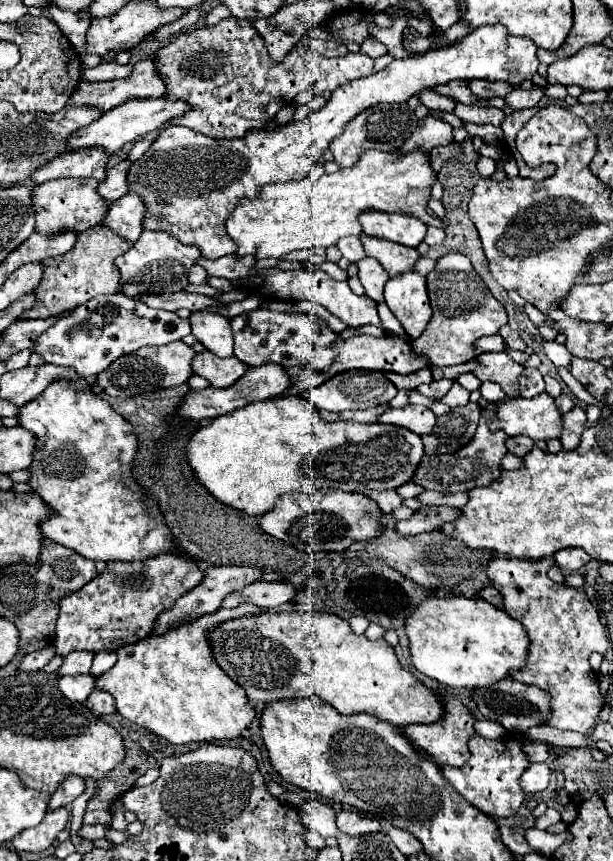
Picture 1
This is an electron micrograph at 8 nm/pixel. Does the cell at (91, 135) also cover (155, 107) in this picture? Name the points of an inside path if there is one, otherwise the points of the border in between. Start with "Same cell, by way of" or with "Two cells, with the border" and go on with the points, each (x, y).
Same cell, by way of (106, 124)

